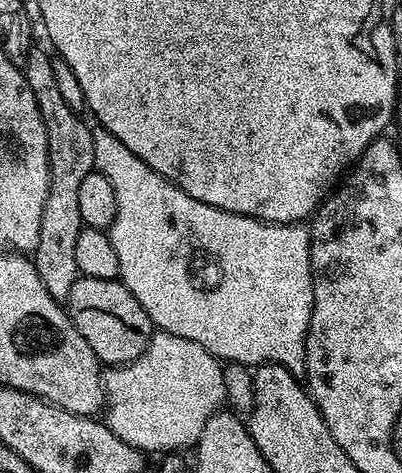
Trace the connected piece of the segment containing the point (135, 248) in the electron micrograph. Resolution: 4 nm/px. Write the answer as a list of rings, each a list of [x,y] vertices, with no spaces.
[[[98,125],[93,128],[92,153],[94,166],[112,181],[112,189],[116,189],[116,221],[108,229],[112,249],[116,249],[116,257],[120,261],[118,279],[140,301],[144,313],[154,322],[158,331],[167,331],[176,337],[184,337],[188,341],[196,341],[209,355],[219,361],[243,363],[245,365],[261,365],[278,363],[288,368],[293,375],[302,377],[306,373],[306,334],[310,328],[310,314],[314,308],[314,274],[310,272],[310,233],[305,226],[293,223],[263,223],[247,215],[237,215],[219,207],[208,205],[204,201],[196,201],[188,193],[184,193],[165,179],[156,169],[152,169],[120,137],[116,137],[105,127]]]

